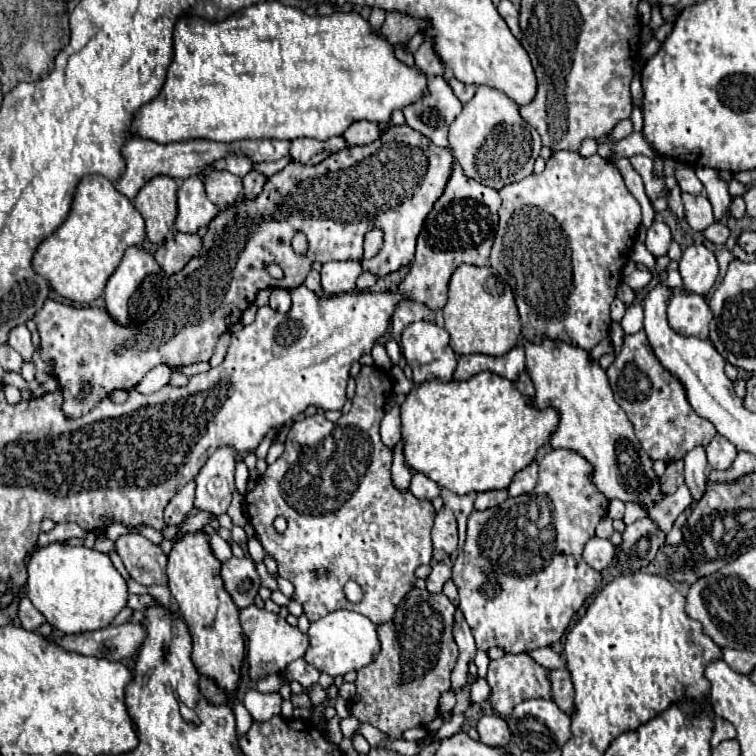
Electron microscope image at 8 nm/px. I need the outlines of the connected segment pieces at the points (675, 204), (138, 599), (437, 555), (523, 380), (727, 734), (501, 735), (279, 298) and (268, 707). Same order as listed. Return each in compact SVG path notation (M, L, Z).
M676 187L674 191L672 191L672 195L670 195L670 211L678 217L678 219L682 219L684 217L684 207L682 207L682 199L680 199L680 189Z
M129 595L127 607L132 610L144 610L146 607L151 607L156 604L156 599L151 595Z
M446 505L436 513L432 527L432 543L434 543L434 559L442 561L450 557L458 548L458 530L456 517L446 509Z
M522 371L522 373L518 375L518 379L516 379L516 387L518 387L518 391L524 393L528 399L534 397L534 387L532 387L532 381L530 381L530 377L528 377L526 371Z
M714 717L714 729L712 729L712 739L710 739L712 747L716 747L724 739L734 739L734 737L736 737L734 725L730 721L726 721L726 719Z
M486 713L478 719L478 735L480 741L484 745L492 745L492 747L504 747L510 741L510 729L508 723L496 715L496 713Z
M272 289L270 307L280 313L286 313L290 309L290 293L286 289Z
M252 689L244 695L244 707L248 709L248 713L252 715L254 721L268 721L270 717L278 715L280 703L282 703L282 697L278 693L264 695L264 693L258 693Z

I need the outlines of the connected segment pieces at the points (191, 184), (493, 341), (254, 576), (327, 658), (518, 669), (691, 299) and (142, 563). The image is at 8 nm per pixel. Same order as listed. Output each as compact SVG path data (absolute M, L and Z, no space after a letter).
M190 177L182 183L182 187L178 189L178 215L176 215L176 229L182 233L196 233L200 227L206 227L214 217L218 215L216 205L212 205L206 195L204 195L204 185L200 177Z
M460 265L450 279L448 303L442 313L444 329L450 333L450 347L456 355L504 355L520 341L522 327L514 303L514 293L492 267Z
M232 557L222 565L222 579L226 591L232 595L238 607L248 607L254 603L254 597L260 587L260 575L250 557Z
M348 609L332 611L326 617L312 621L308 629L308 637L310 637L310 649L304 655L306 663L310 663L320 673L326 673L330 677L346 675L348 671L358 671L366 667L370 661L374 661L374 657L380 651L376 625L368 617Z
M506 653L502 659L490 661L486 679L492 687L492 695L488 697L488 701L492 703L494 711L498 711L502 717L508 717L512 713L514 705L518 705L520 701L534 699L534 697L544 697L544 699L550 697L548 671L542 665L538 665L536 661L532 661L526 653L520 653L520 655Z
M672 289L670 301L668 301L668 323L670 327L680 335L692 335L698 339L708 339L708 323L712 319L710 307L706 299L698 293L686 293L686 289Z
M126 533L116 539L116 551L130 577L142 585L166 585L166 553L160 545L140 533Z

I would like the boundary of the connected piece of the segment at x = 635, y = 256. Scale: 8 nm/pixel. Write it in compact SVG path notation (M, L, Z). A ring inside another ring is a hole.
M637 241L634 244L634 247L632 248L632 251L630 253L630 259L635 263L644 264L653 276L659 275L659 272L657 272L655 268L655 258L647 250L644 243Z

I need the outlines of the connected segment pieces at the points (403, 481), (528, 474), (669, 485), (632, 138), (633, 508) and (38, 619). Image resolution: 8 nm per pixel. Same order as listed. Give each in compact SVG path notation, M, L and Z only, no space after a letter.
M402 439L394 447L394 463L392 463L392 481L398 489L408 489L412 477L412 469L406 465L404 453L402 453Z
M532 461L526 469L522 469L522 471L518 471L514 475L514 479L512 479L510 487L508 487L510 497L518 497L518 495L524 495L524 493L530 493L534 489L536 481L538 481L538 465L536 465L536 461Z
M678 459L676 463L670 463L666 467L666 473L660 477L660 493L670 495L680 485L684 485L684 463L682 463L682 459Z
M630 133L628 137L624 137L622 141L614 143L612 147L614 155L620 155L620 157L632 157L632 155L648 155L648 157L654 157L656 153L652 151L652 147L644 141L644 137L640 133Z
M628 503L626 505L626 515L624 515L624 523L626 525L630 525L630 523L634 523L636 519L640 519L640 517L644 517L646 513L642 513L642 507L640 505L634 505L634 503Z
M22 597L22 599L20 599L18 617L20 617L20 621L22 621L22 627L28 629L28 631L38 631L38 629L46 623L44 615L32 605L32 601L30 601L28 597Z

